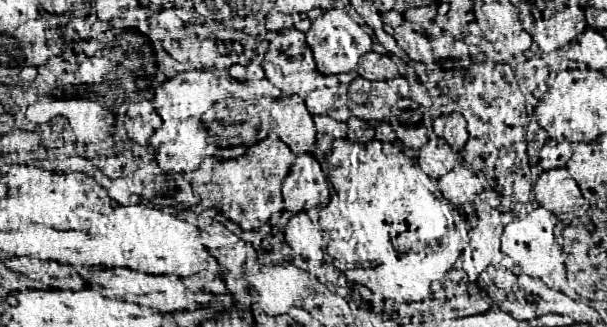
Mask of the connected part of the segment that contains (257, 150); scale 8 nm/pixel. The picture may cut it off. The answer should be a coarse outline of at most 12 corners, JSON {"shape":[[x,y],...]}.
{"shape":[[266,138],[240,158],[204,158],[200,198],[244,230],[284,210],[294,154]]}

